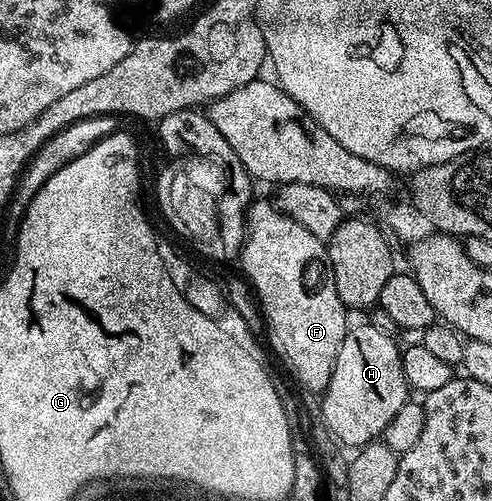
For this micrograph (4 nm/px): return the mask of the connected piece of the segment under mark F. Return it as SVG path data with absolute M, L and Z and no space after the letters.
M252 201L251 206L247 210L247 238L243 241L243 249L241 251L241 263L243 262L243 270L247 273L247 278L251 281L251 286L255 289L255 294L259 297L259 306L263 309L263 318L267 321L267 338L271 341L269 350L276 354L277 357L283 358L283 362L287 365L287 370L304 386L307 390L312 390L315 396L322 395L326 390L329 380L333 376L333 364L337 360L337 352L341 352L341 344L345 340L349 329L349 321L347 322L348 307L344 306L341 296L337 296L337 284L333 280L333 264L329 260L329 252L325 243L317 236L313 236L313 232L309 232L309 228L301 228L301 224L297 224L297 220L293 220L289 216L285 216L279 211L278 205L274 201L259 202Z

